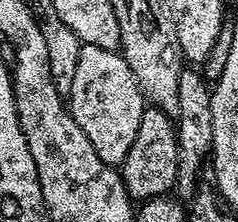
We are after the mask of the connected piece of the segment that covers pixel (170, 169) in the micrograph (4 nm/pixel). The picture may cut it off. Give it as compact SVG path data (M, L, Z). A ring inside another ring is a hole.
M145 107L142 112L140 129L128 156L120 167L125 188L133 201L143 202L150 198L167 195L176 185L178 179L178 136L175 121L171 115L158 107Z

